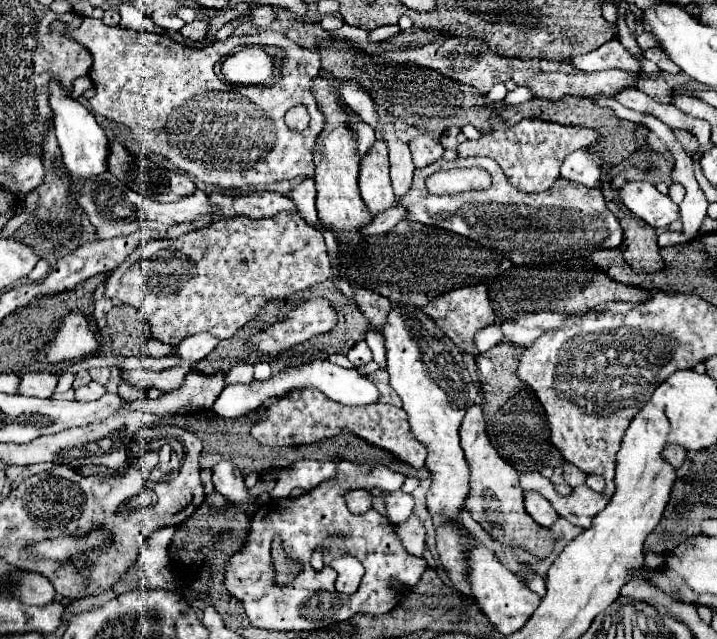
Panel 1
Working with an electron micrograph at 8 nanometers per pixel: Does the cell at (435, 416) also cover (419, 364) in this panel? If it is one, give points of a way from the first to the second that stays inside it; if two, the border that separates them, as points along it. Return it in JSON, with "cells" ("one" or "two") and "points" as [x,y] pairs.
{"cells":"one","points":[[425,390]]}

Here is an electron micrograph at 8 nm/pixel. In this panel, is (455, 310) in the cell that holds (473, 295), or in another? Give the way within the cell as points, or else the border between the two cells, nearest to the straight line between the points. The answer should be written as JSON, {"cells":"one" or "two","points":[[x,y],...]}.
{"cells":"one","points":[[460,311]]}

